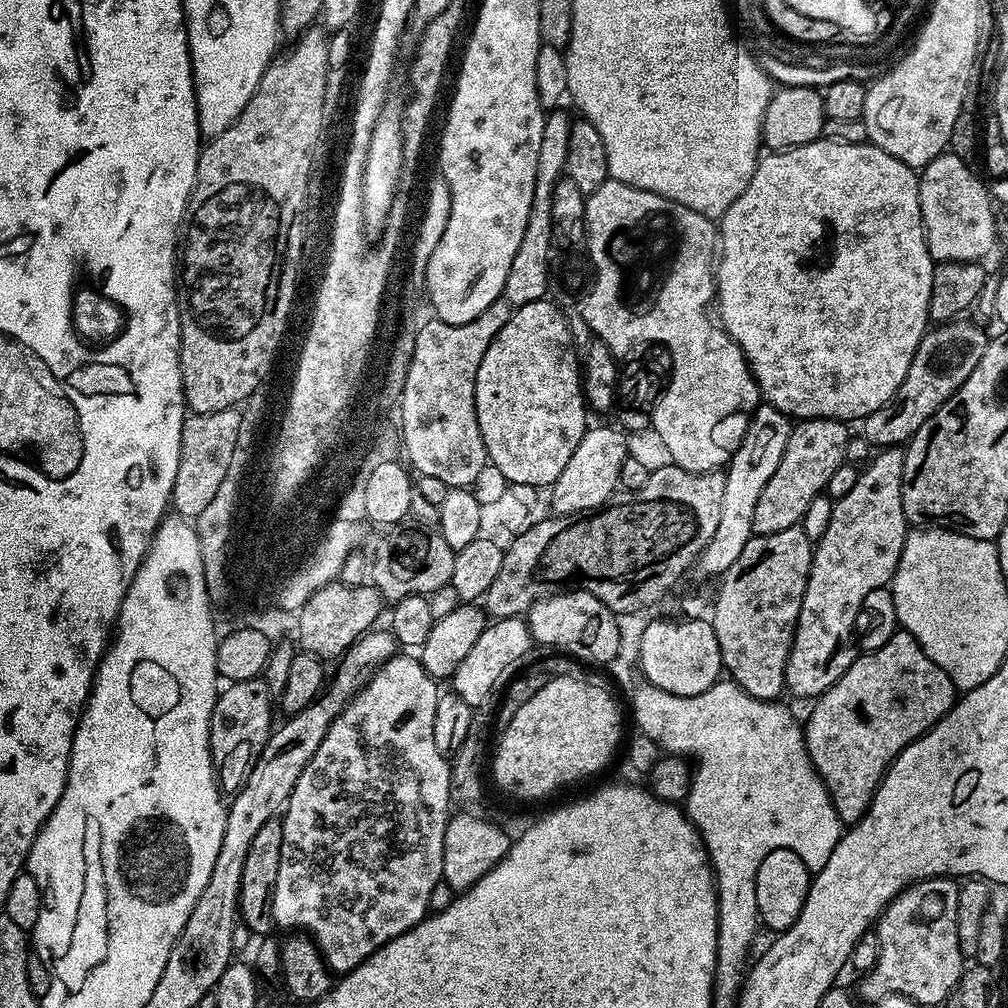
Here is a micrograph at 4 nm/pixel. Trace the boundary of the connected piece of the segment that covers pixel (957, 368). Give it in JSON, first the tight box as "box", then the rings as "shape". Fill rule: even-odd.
{"box":[862,318,990,450],"shape":[[[968,318],[949,320],[946,324],[936,324],[929,327],[924,333],[922,342],[918,342],[918,350],[914,350],[914,358],[910,362],[910,370],[906,370],[906,378],[902,378],[902,386],[878,410],[874,410],[865,416],[862,421],[862,435],[869,441],[871,447],[876,450],[894,448],[907,445],[908,441],[915,437],[916,431],[922,427],[949,400],[956,391],[974,374],[974,366],[982,359],[990,336],[984,333],[976,324],[971,324]]]}

